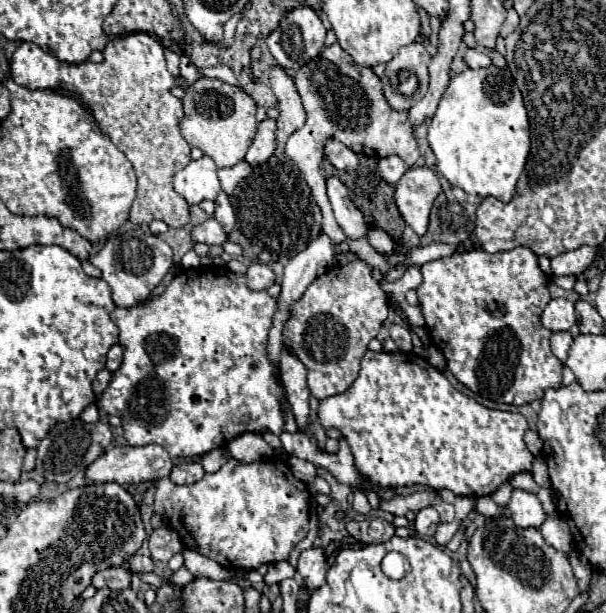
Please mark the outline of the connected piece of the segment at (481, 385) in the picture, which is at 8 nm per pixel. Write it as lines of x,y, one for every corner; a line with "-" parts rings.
516,247
508,253
484,253
484,251
468,251
464,255
456,253
456,255
450,255
450,257
442,257
442,259
436,259
436,261
430,261
430,263
424,263
420,267
422,271
422,285
416,289
418,293
418,299
420,299
420,309
424,313
424,319
426,319
426,329
434,341
434,345
442,351
442,355
446,357
446,363
448,363
448,369
452,371
452,375
464,383
468,389
472,389
474,393
486,397
486,399
492,399
492,401
498,401
498,403
508,403
508,405
524,405
524,403
532,403
534,399
542,399
544,391
546,389
560,389
562,387
562,361
556,359
550,351
550,335
552,331
544,329
540,325
540,313
544,311
544,307
548,305
550,301
550,293
548,293
548,277
540,271
538,267
538,261
536,261
536,255
530,251
530,249
524,249
524,247

